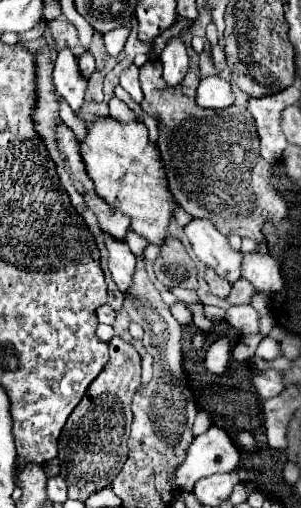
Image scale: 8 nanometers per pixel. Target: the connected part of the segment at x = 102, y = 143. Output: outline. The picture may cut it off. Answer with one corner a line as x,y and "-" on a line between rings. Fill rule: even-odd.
99,119
97,123
89,125
89,135
87,141
81,143
81,155
87,165
87,173
95,183
95,191
117,211
125,213
131,217
131,229
145,237
149,243
163,245
167,237
167,227
169,221
177,209
177,201
173,199
169,187
167,187
167,177
165,177
165,167
161,161
161,155
157,147
149,143
149,133
143,123
119,123
115,119

